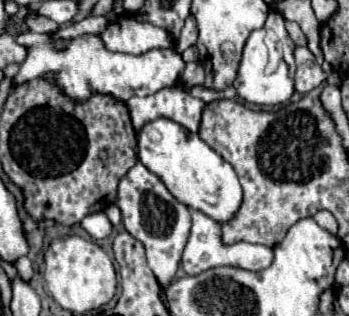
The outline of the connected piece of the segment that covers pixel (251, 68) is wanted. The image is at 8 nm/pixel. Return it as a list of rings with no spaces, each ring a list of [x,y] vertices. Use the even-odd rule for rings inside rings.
[[[261,28],[261,30],[255,30],[249,38],[247,38],[247,44],[243,48],[243,56],[241,56],[241,64],[239,64],[239,70],[237,70],[237,78],[233,82],[235,90],[237,90],[237,96],[251,102],[251,104],[265,104],[265,106],[277,106],[277,104],[285,104],[289,102],[289,98],[293,96],[293,78],[289,74],[289,68],[285,62],[279,64],[279,68],[275,72],[269,72],[267,66],[269,66],[269,48],[265,44],[265,36],[267,36],[267,30]]]

